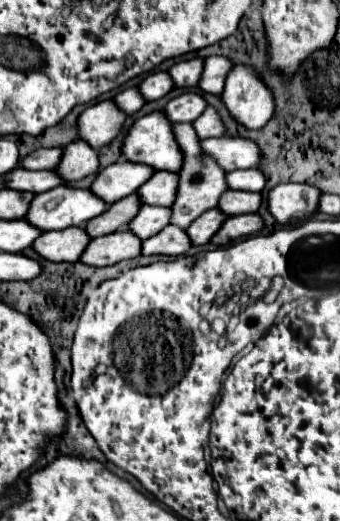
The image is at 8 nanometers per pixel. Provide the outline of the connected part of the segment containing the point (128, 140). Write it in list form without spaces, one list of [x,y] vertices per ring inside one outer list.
[[[152,111],[132,125],[124,137],[122,153],[128,161],[146,163],[156,171],[182,169],[182,149],[172,133],[174,123],[166,121],[162,111]]]

